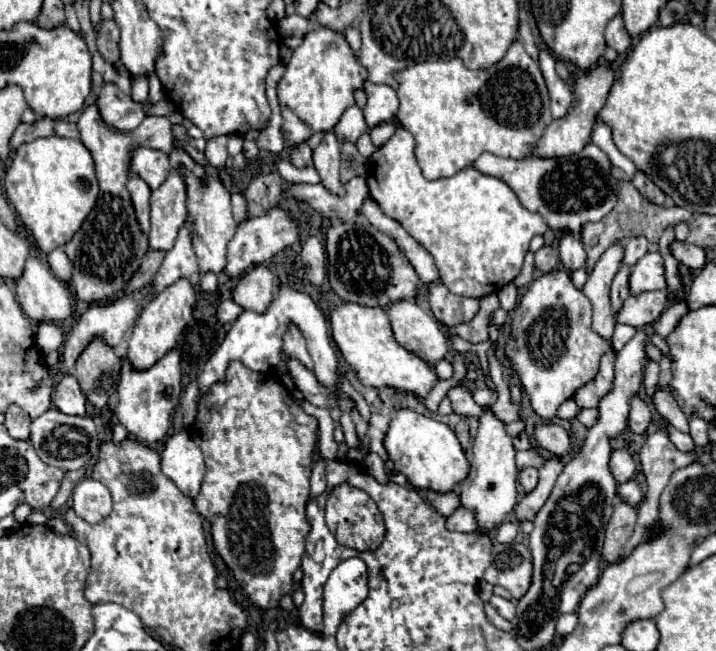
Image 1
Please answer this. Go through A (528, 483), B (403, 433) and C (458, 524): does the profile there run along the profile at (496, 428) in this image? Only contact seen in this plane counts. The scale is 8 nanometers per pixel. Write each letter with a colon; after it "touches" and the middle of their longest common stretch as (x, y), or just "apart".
A: touches (517, 479)
B: touches (467, 473)
C: touches (472, 515)

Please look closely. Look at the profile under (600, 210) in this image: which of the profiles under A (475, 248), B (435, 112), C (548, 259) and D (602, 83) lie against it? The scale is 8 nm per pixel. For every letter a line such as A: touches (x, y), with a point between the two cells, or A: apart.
A: touches (515, 195)
B: touches (499, 156)
C: apart
D: touches (559, 156)

